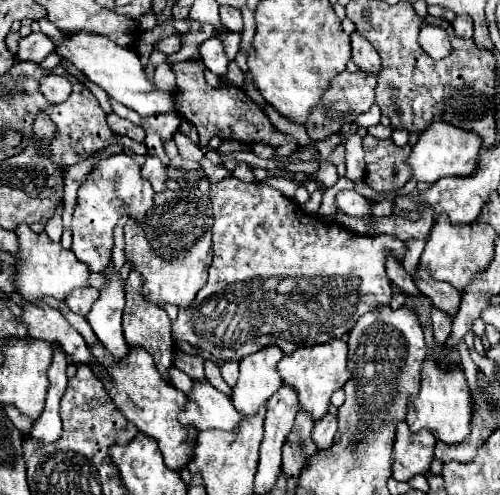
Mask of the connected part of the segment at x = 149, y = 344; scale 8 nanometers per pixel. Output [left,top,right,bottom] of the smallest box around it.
[122,270,176,380]

